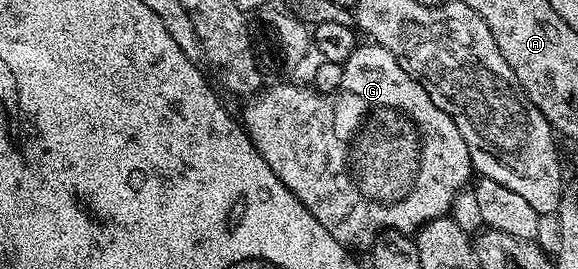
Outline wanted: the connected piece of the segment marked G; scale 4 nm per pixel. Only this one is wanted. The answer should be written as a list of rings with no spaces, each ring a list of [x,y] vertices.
[[[372,42],[362,43],[353,51],[351,58],[345,60],[344,65],[343,82],[337,87],[336,92],[319,92],[312,87],[292,82],[273,84],[270,88],[268,85],[264,91],[248,101],[250,104],[245,108],[243,127],[263,162],[267,162],[267,166],[271,166],[271,170],[277,175],[277,180],[283,182],[283,186],[287,186],[287,190],[291,190],[291,194],[295,194],[299,202],[303,202],[303,206],[320,222],[323,230],[327,230],[331,238],[335,238],[346,248],[358,250],[357,248],[364,249],[372,245],[374,236],[382,230],[413,234],[425,225],[426,220],[446,215],[452,209],[455,197],[468,185],[465,183],[468,182],[469,175],[471,177],[474,175],[475,169],[469,157],[467,142],[463,142],[463,134],[459,134],[459,126],[455,126],[455,122],[448,114],[439,110],[435,102],[431,102],[427,90],[423,90],[421,83],[411,78],[411,74],[407,74],[407,70],[399,66],[399,62],[386,48]]]

